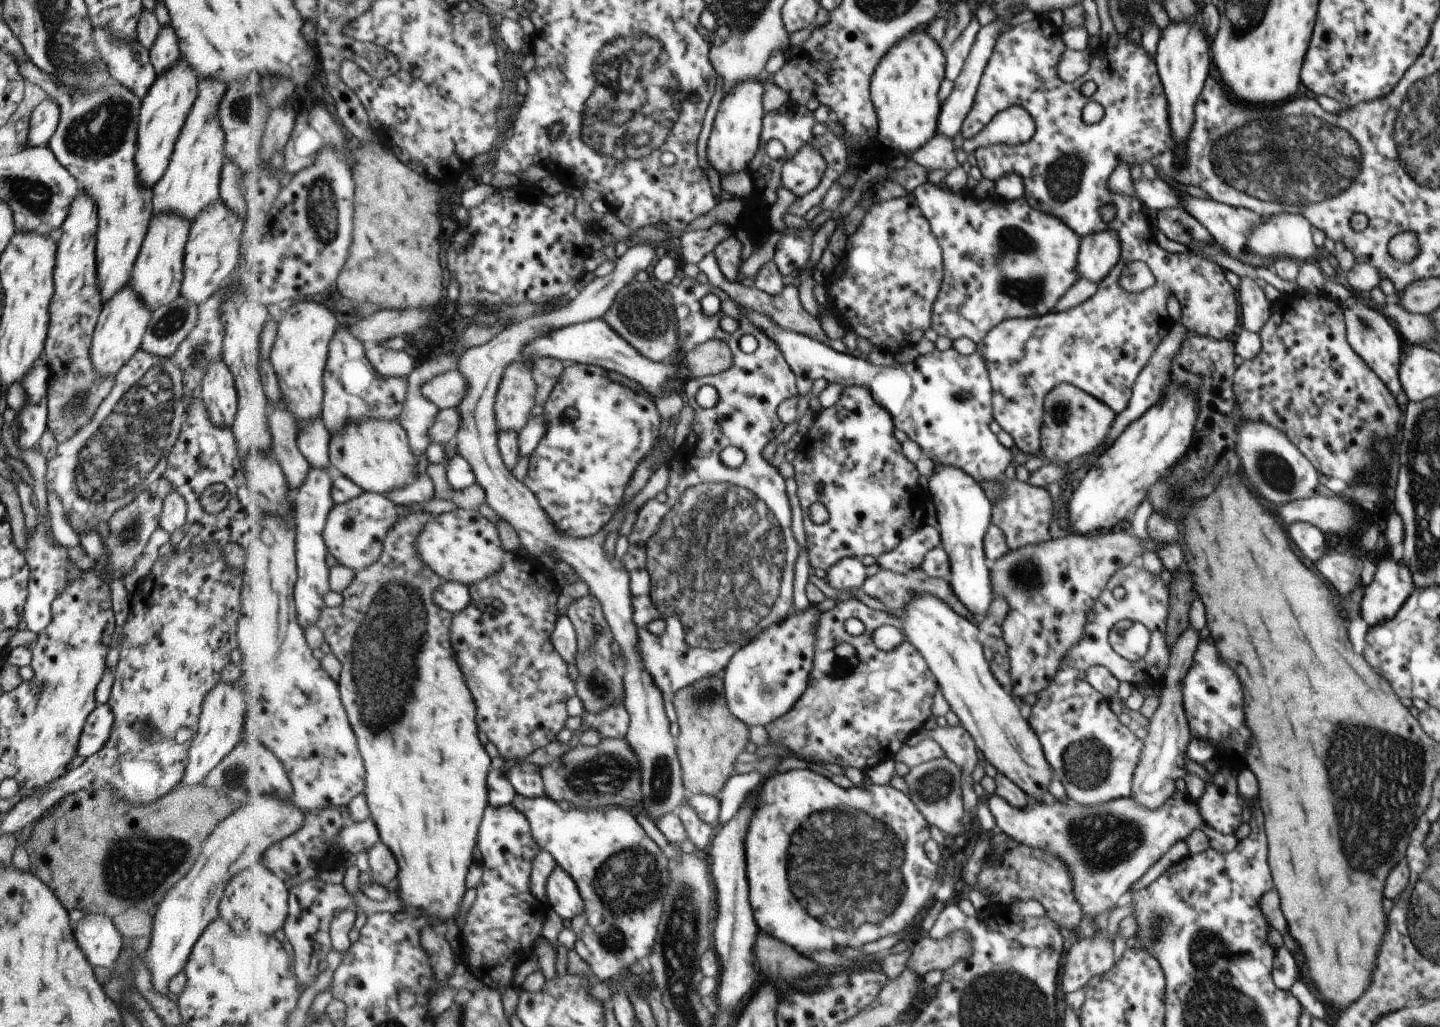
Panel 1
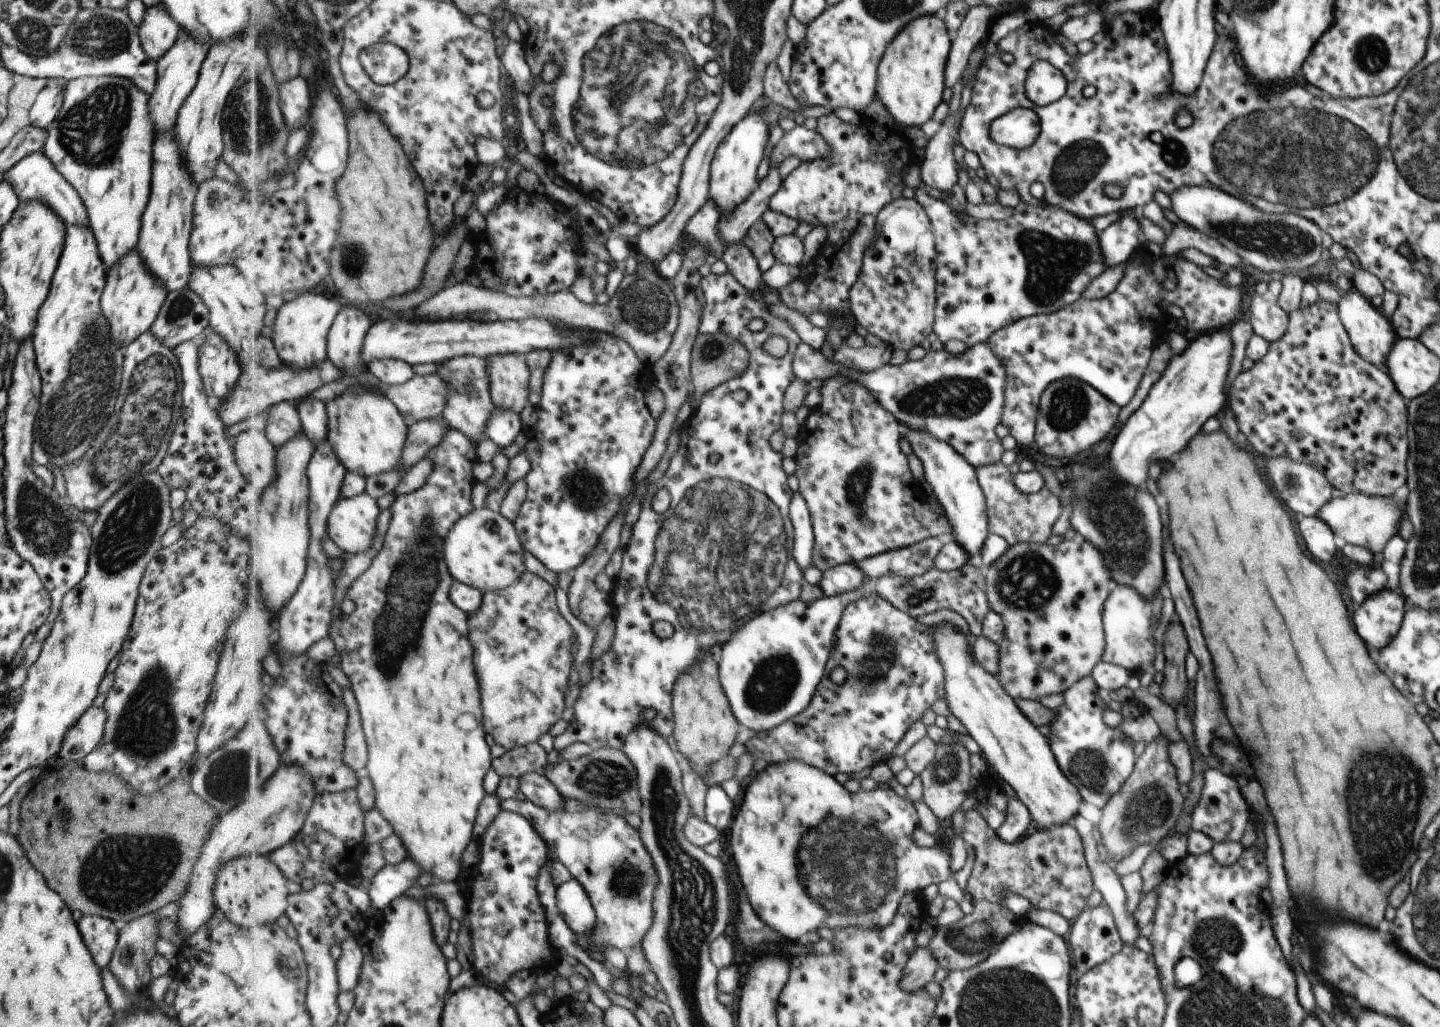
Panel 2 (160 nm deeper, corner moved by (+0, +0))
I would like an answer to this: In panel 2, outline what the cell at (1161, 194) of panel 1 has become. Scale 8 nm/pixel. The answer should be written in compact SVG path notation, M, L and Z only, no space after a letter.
M1213 186L1207 187L1179 187L1167 195L1171 208L1181 223L1185 223L1197 232L1210 236L1234 252L1245 265L1254 266L1261 272L1281 272L1282 274L1303 274L1322 258L1321 235L1324 233L1314 222L1307 220L1305 215L1298 213L1266 213L1260 207L1250 205L1245 201L1238 201L1234 196Z

